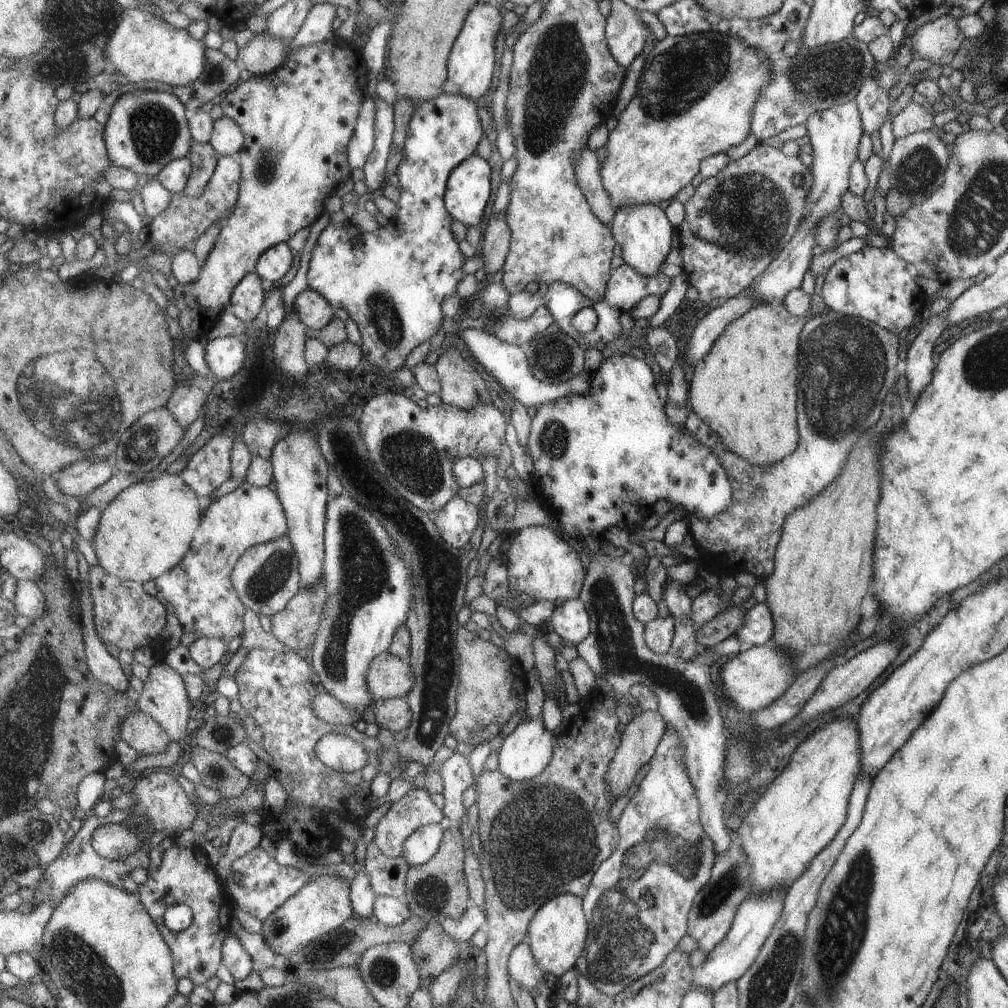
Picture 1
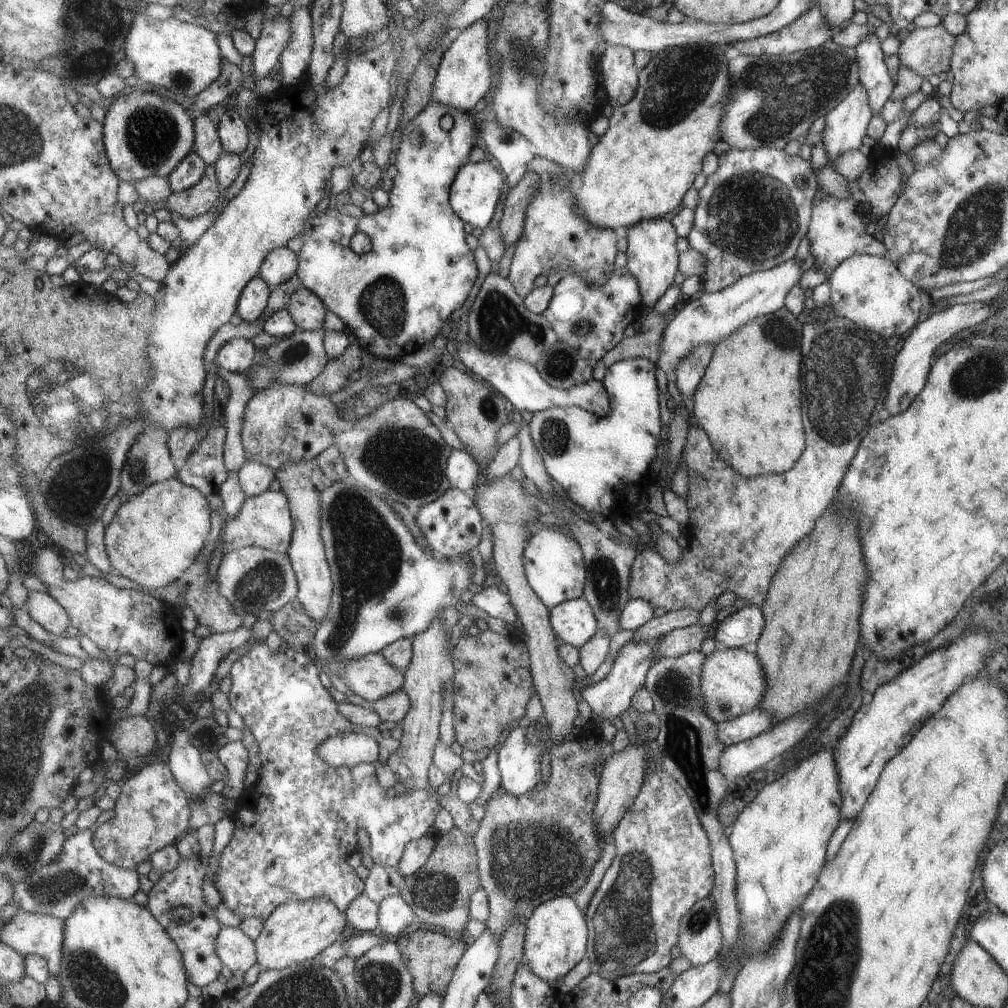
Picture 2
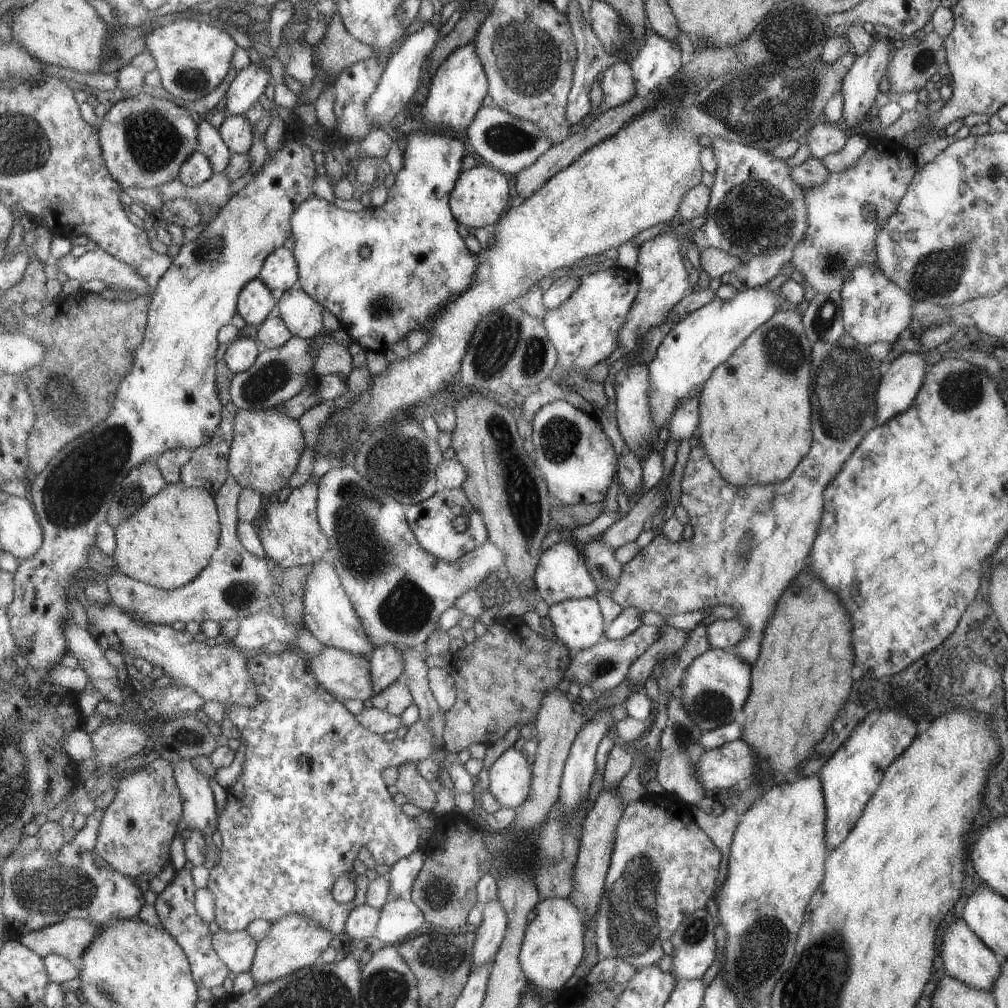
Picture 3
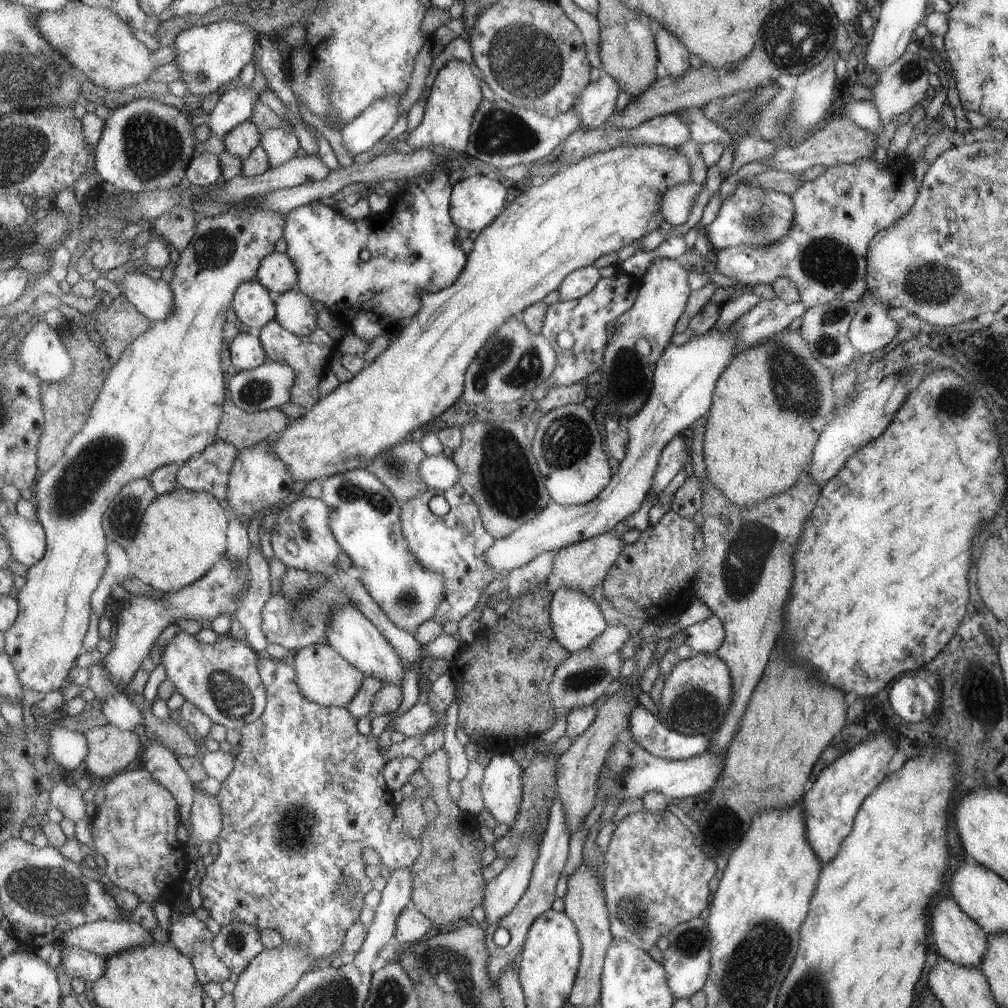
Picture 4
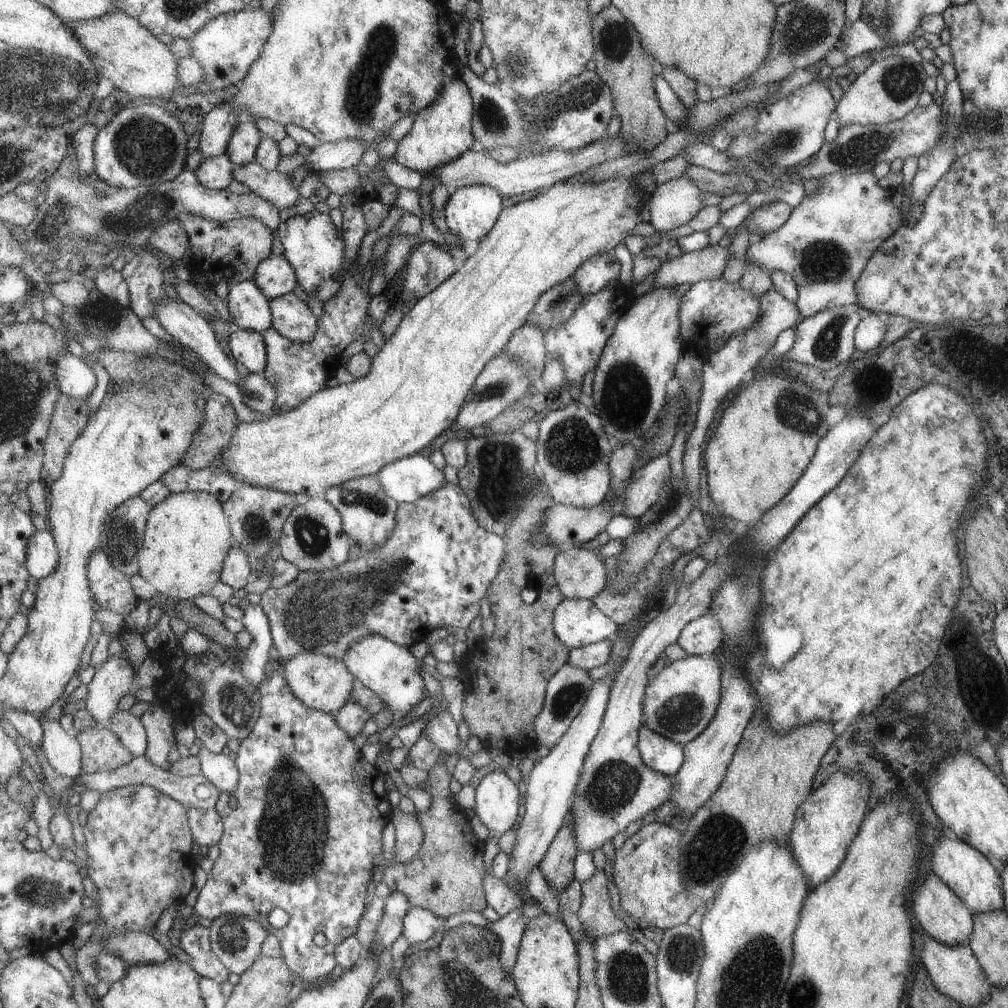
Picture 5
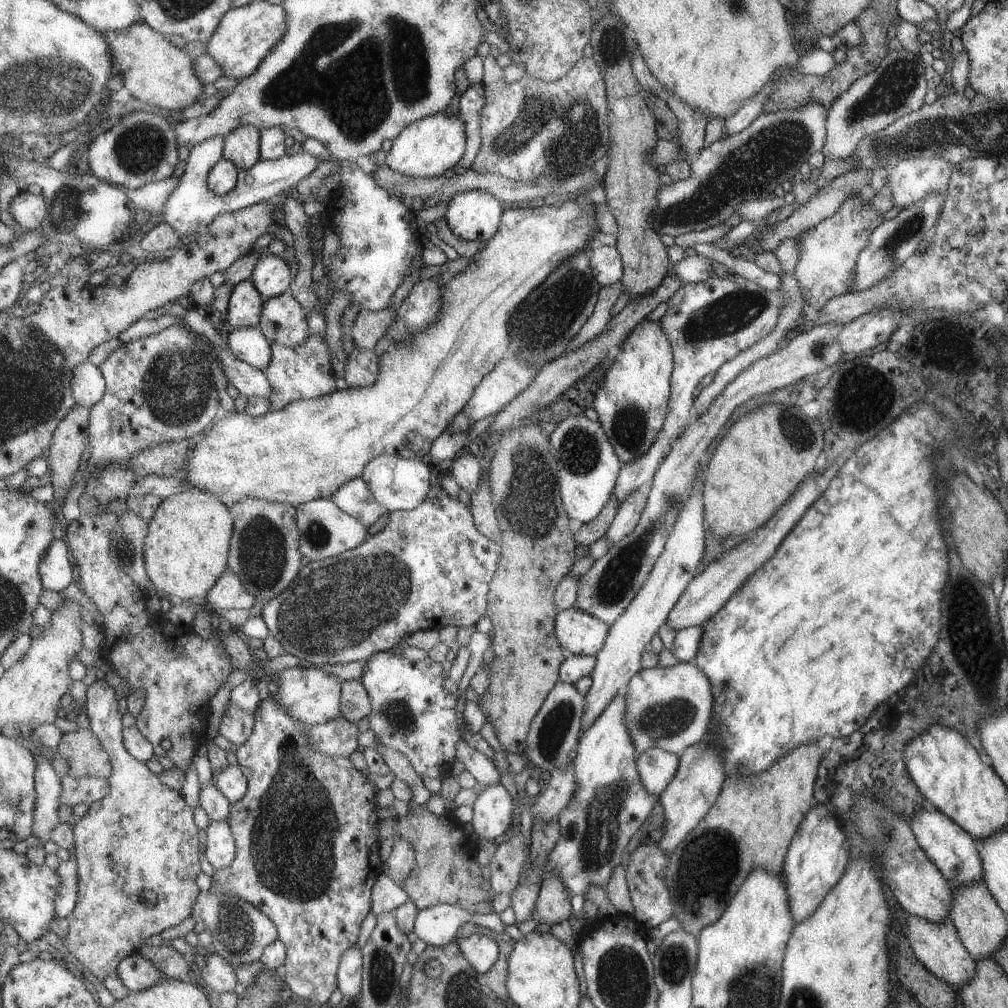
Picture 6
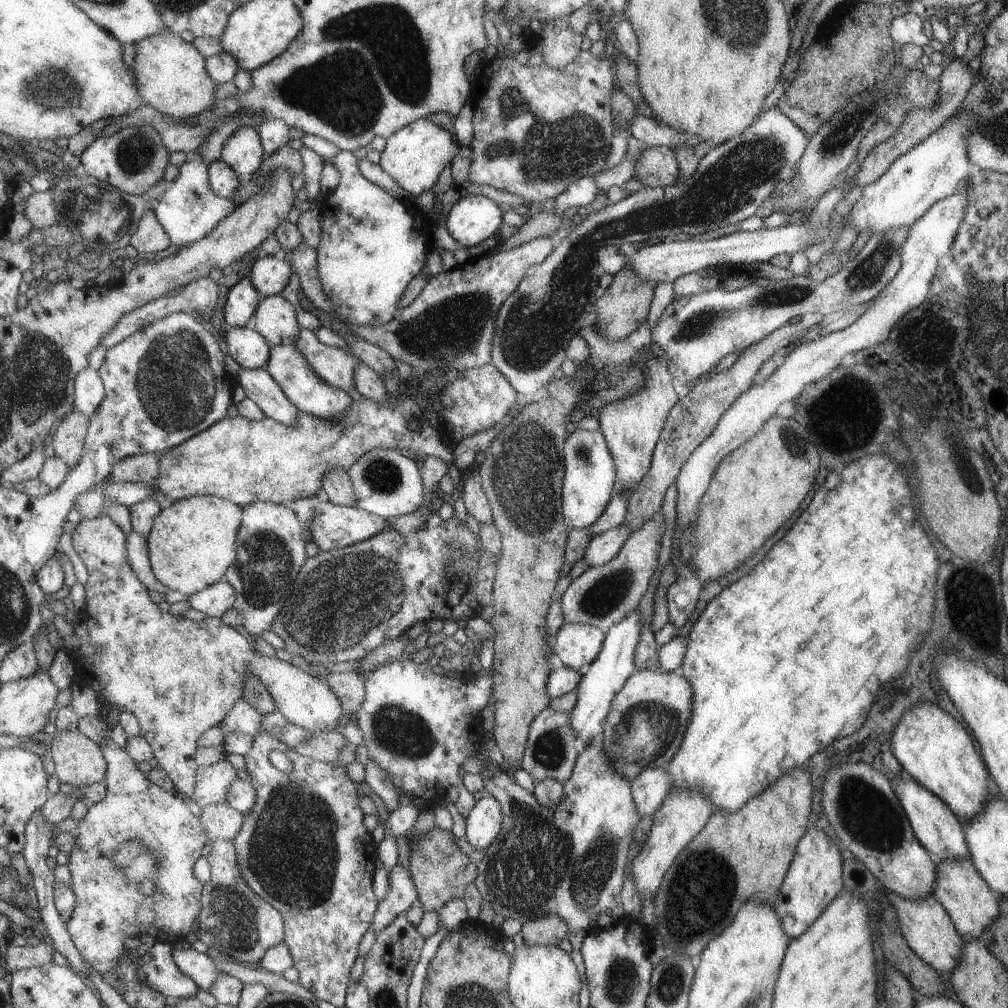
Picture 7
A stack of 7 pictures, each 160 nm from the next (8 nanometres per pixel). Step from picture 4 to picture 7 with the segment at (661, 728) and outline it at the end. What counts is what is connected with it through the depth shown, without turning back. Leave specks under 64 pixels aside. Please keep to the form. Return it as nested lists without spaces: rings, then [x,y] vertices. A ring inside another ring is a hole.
[[[667,767],[646,768],[632,782],[632,791],[643,816],[653,816],[672,790],[673,777]]]

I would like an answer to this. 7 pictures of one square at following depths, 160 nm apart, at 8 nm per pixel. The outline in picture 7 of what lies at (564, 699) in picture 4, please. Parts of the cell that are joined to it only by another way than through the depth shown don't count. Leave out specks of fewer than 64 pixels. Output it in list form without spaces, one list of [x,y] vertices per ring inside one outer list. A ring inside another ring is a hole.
[[[549,705],[531,723],[522,768],[528,772],[535,782],[550,778],[566,783],[572,777],[576,760],[584,751],[587,743],[575,735],[570,720],[570,712],[558,711]]]

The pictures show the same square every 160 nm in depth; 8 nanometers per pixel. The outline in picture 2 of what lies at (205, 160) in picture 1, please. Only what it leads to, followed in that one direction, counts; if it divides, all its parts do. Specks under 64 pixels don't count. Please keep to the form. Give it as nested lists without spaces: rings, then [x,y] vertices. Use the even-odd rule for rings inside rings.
[[[207,165],[205,174],[191,188],[174,192],[167,199],[168,208],[188,219],[211,212],[222,195],[216,165]]]

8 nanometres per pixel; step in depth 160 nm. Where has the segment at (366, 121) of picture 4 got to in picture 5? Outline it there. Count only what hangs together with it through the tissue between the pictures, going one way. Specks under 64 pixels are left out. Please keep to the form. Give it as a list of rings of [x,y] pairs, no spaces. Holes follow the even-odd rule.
[[[345,139],[339,142],[320,142],[307,156],[305,167],[309,172],[350,169],[361,163],[368,144],[361,139]]]

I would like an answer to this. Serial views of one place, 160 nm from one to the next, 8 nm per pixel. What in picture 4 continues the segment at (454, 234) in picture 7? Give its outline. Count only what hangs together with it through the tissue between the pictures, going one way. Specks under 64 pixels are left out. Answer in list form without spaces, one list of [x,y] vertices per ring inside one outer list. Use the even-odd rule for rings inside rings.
[[[477,171],[455,184],[452,192],[451,210],[453,220],[459,228],[468,230],[471,235],[480,234],[505,210],[509,190],[491,173]]]

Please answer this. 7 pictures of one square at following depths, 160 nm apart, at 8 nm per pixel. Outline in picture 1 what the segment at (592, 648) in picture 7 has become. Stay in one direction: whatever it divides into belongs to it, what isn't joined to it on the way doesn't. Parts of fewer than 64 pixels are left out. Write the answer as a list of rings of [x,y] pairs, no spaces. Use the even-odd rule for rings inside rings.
[[[569,599],[561,606],[555,608],[553,616],[550,618],[549,622],[552,627],[563,637],[565,644],[575,644],[578,646],[581,644],[592,631],[592,620],[590,619],[590,614],[587,606],[585,606],[584,600],[579,599]]]

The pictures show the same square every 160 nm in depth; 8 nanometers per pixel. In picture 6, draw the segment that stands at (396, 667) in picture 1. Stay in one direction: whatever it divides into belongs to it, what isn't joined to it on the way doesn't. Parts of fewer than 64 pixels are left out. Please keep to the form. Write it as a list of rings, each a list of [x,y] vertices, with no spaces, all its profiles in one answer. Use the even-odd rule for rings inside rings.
[[[303,664],[277,672],[271,681],[273,694],[296,719],[308,725],[320,725],[341,716],[343,681],[333,673],[328,673],[321,667]]]

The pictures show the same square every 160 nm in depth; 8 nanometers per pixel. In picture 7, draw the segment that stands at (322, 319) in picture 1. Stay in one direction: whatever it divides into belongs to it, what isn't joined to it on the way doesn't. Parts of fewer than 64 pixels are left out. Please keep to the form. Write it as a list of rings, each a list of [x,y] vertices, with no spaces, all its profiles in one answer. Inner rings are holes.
[[[281,293],[262,298],[254,316],[255,329],[273,346],[297,344],[300,339],[297,310]]]

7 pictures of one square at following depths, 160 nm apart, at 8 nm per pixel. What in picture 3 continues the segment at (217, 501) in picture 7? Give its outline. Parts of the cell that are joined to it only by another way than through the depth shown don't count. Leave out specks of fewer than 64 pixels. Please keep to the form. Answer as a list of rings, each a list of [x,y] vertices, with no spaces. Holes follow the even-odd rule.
[[[179,483],[168,484],[139,514],[116,528],[115,533],[117,544],[113,557],[122,573],[144,584],[173,591],[190,584],[209,567],[213,554],[220,548],[222,525],[215,496],[205,488],[184,487]]]

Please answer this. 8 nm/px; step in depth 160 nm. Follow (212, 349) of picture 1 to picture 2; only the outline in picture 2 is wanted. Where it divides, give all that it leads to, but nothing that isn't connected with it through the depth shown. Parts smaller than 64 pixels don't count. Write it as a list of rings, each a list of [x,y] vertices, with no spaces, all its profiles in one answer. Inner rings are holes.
[[[237,337],[219,349],[216,361],[221,368],[228,371],[245,373],[251,370],[257,351],[257,346],[250,339]]]

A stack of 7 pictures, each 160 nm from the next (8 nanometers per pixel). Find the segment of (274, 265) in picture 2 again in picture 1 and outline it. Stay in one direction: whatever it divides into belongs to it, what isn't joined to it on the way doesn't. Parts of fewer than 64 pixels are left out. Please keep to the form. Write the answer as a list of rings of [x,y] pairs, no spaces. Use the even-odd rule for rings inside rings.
[[[287,242],[272,246],[260,256],[255,272],[259,273],[266,283],[281,280],[293,266],[293,252]]]

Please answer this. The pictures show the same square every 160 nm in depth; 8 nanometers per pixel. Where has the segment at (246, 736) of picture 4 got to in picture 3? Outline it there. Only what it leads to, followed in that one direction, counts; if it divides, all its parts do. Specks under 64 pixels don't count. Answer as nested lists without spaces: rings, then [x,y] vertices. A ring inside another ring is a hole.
[[[294,649],[291,652],[281,652],[271,654],[266,651],[253,653],[251,664],[249,664],[251,676],[257,680],[257,686],[263,694],[263,700],[255,706],[255,708],[243,707],[234,710],[229,714],[230,718],[236,720],[241,735],[244,738],[247,749],[245,760],[242,764],[241,774],[235,780],[235,784],[227,789],[227,803],[220,812],[220,822],[218,830],[222,836],[222,845],[219,847],[219,859],[214,867],[209,870],[209,879],[207,888],[212,892],[215,909],[215,921],[219,924],[219,928],[226,931],[242,931],[257,919],[265,919],[269,922],[276,923],[278,920],[284,919],[287,915],[299,913],[308,916],[312,921],[319,923],[322,927],[328,928],[335,936],[339,936],[346,932],[346,923],[352,910],[368,902],[368,888],[371,882],[371,874],[363,874],[358,878],[356,884],[358,891],[355,898],[348,903],[340,903],[334,897],[334,884],[343,873],[351,873],[353,870],[353,862],[359,856],[359,850],[366,846],[370,851],[375,863],[385,865],[391,869],[399,860],[409,856],[412,852],[421,848],[423,841],[421,840],[421,828],[417,824],[417,820],[409,814],[405,814],[405,810],[393,800],[389,788],[383,779],[383,772],[387,768],[403,766],[407,762],[425,761],[429,756],[435,755],[438,751],[435,750],[435,734],[433,728],[429,724],[425,724],[425,718],[418,719],[408,728],[408,733],[404,738],[397,738],[392,742],[387,742],[381,734],[373,733],[365,728],[357,716],[353,712],[349,712],[349,708],[343,704],[333,694],[329,694],[325,688],[321,688],[315,680],[315,674],[309,666],[309,661],[304,654]]]

